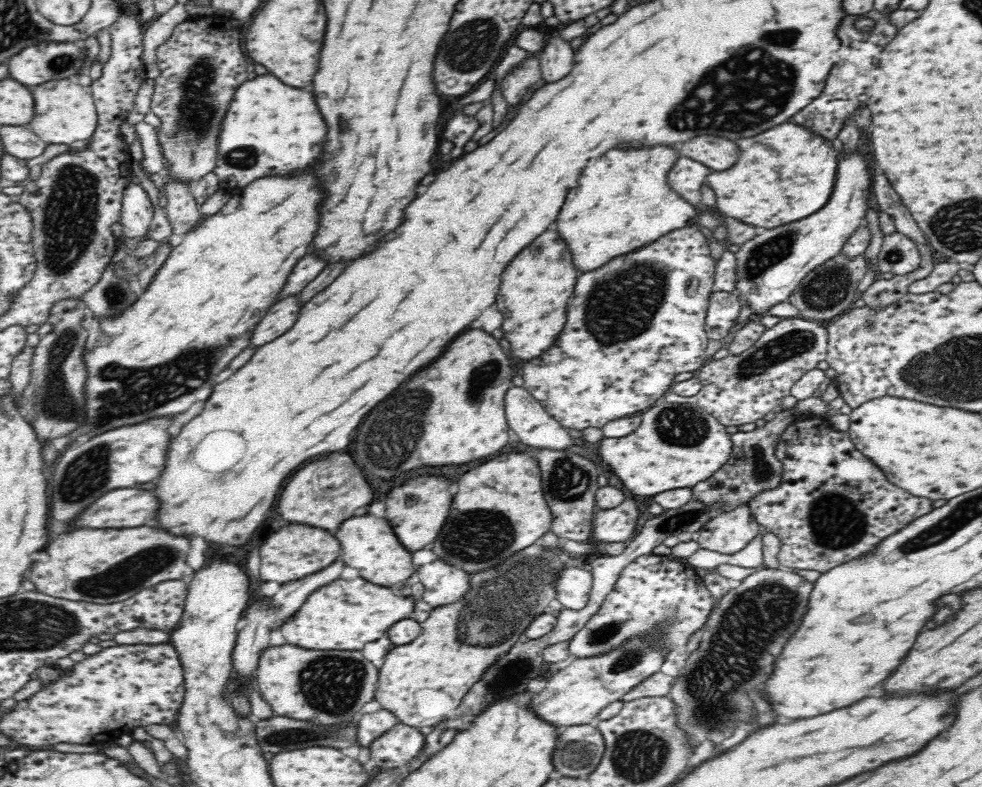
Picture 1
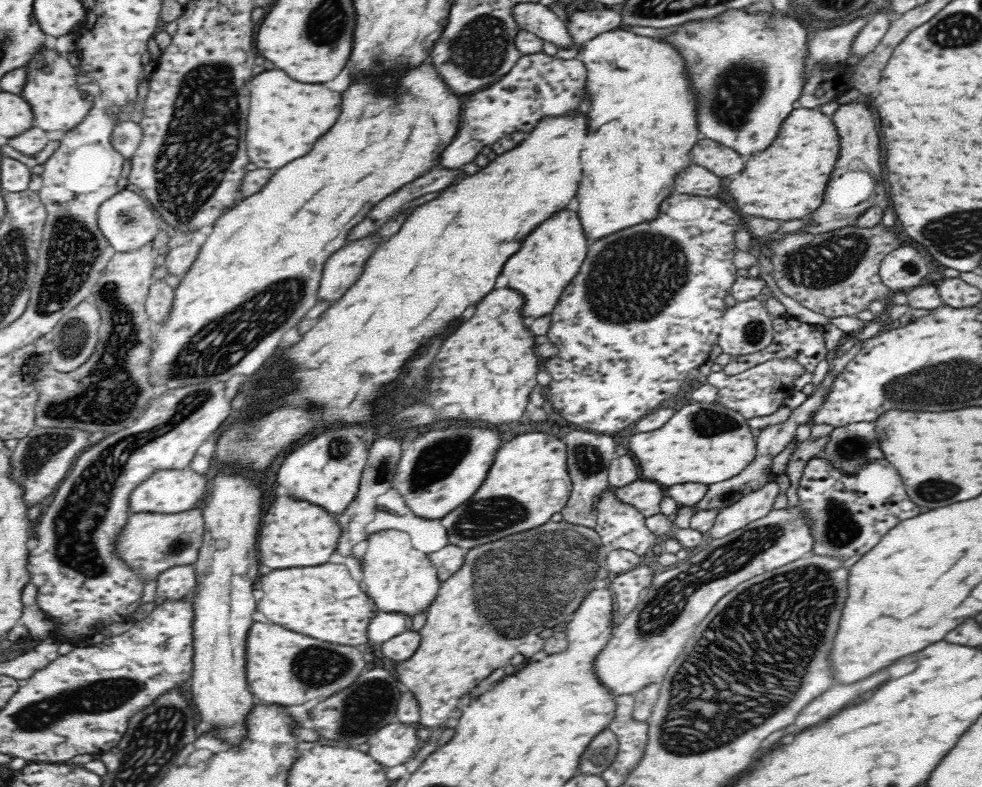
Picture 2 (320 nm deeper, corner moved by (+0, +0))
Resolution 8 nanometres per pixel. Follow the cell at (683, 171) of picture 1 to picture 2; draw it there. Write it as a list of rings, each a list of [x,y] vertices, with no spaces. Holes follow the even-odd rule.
[[[690,164],[676,176],[674,194],[692,194],[714,197],[721,189],[721,178],[707,168],[697,164]]]

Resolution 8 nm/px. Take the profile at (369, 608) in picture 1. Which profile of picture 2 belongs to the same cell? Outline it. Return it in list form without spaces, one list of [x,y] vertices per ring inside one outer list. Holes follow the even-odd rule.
[[[326,562],[326,564],[320,564],[320,566],[312,566],[312,568],[308,568],[308,566],[306,566],[306,568],[278,568],[278,570],[272,570],[270,574],[266,574],[266,576],[262,576],[260,582],[256,583],[256,586],[258,586],[258,584],[260,584],[260,590],[264,592],[264,596],[260,598],[257,594],[256,608],[266,616],[270,623],[279,624],[284,628],[290,628],[290,630],[294,630],[294,632],[306,634],[306,636],[318,638],[318,640],[323,640],[324,642],[334,642],[334,644],[355,647],[362,647],[362,644],[366,644],[364,649],[369,646],[368,636],[366,636],[366,628],[368,628],[368,622],[372,620],[372,616],[379,610],[375,606],[374,601],[362,592],[360,584],[352,578],[350,572],[348,572],[348,568],[344,568],[344,564],[330,564],[330,562]]]

